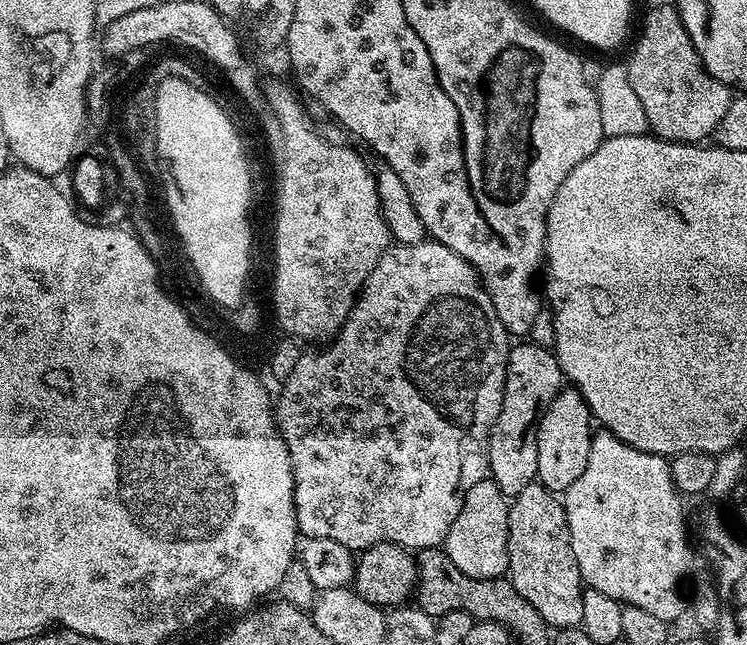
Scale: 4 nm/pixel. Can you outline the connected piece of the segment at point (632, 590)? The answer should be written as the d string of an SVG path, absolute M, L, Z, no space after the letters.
M597 431L590 442L590 458L586 458L586 470L582 470L581 476L574 481L574 486L570 486L568 491L563 493L562 503L566 510L566 522L570 526L570 542L574 546L574 558L578 562L580 579L585 585L587 585L587 587L598 590L610 598L619 600L621 605L633 604L634 606L642 606L642 610L646 610L649 614L654 614L658 618L662 618L669 622L675 622L683 612L685 615L686 592L685 589L683 592L680 587L682 587L683 584L685 587L686 581L689 579L690 573L693 571L693 541L690 539L689 521L688 524L684 521L684 508L680 505L680 503L682 503L682 497L680 493L676 491L676 487L674 486L672 465L667 459L665 459L665 457L638 450L634 446L630 446L626 442L619 440L618 437L610 431Z

